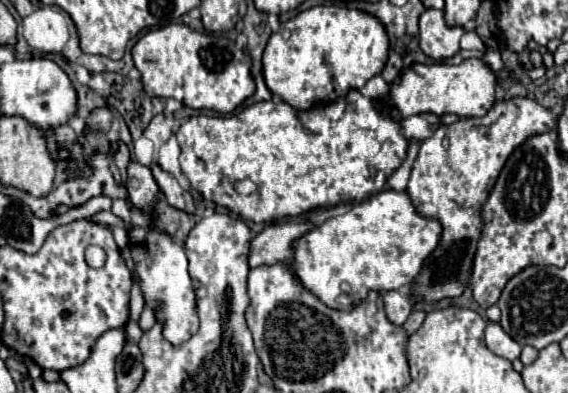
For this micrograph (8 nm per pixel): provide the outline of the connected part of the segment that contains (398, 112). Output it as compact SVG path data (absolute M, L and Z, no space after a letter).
M467 58L457 66L451 64L415 64L401 70L399 78L391 84L387 106L393 108L395 118L409 118L413 114L457 114L457 116L485 116L497 102L497 74L481 60Z

